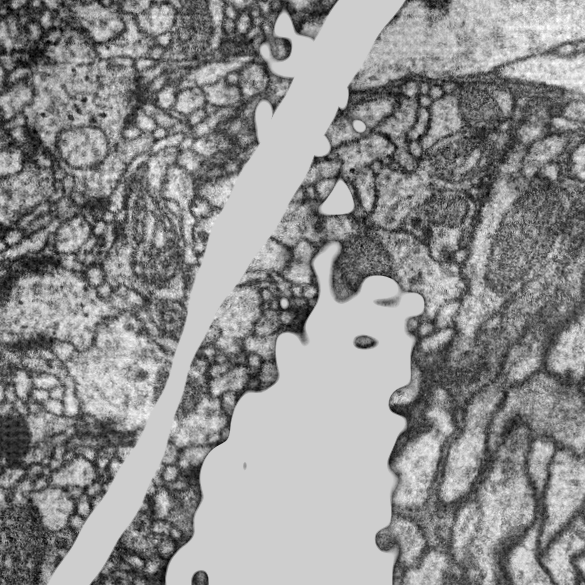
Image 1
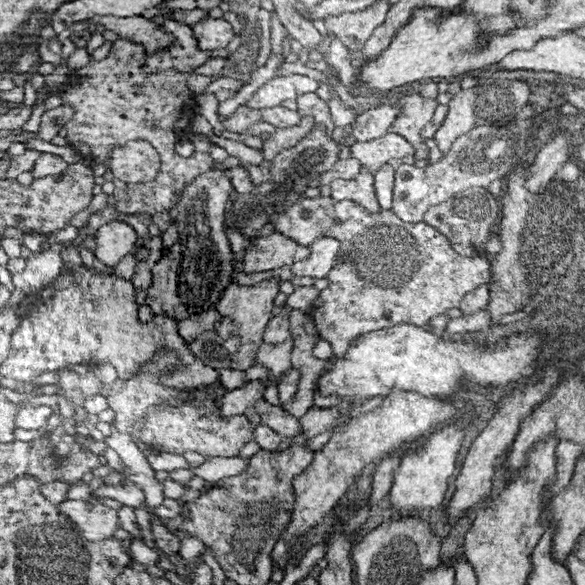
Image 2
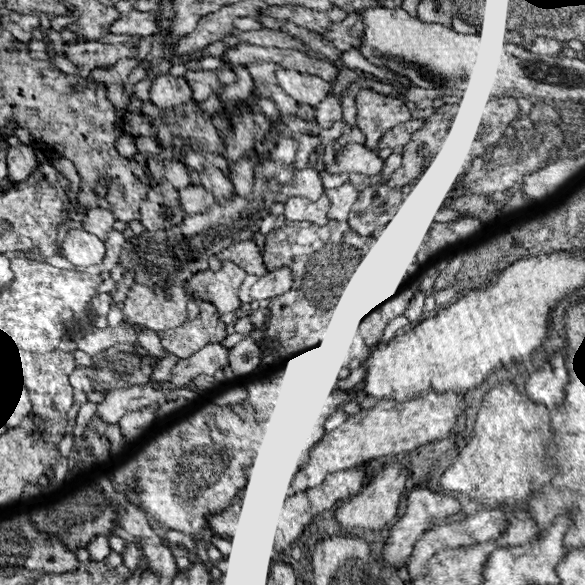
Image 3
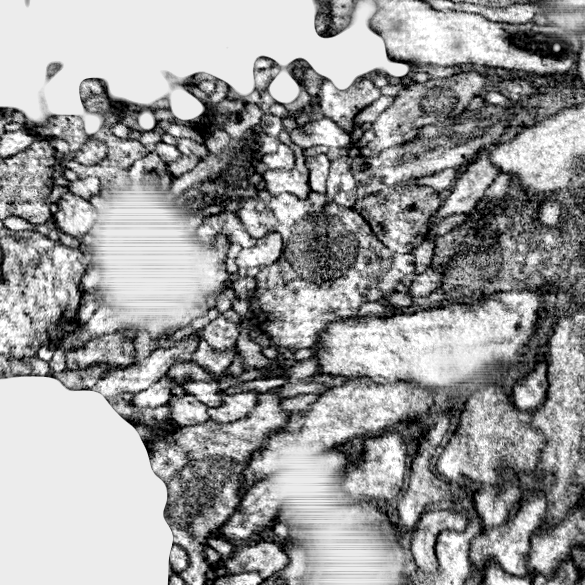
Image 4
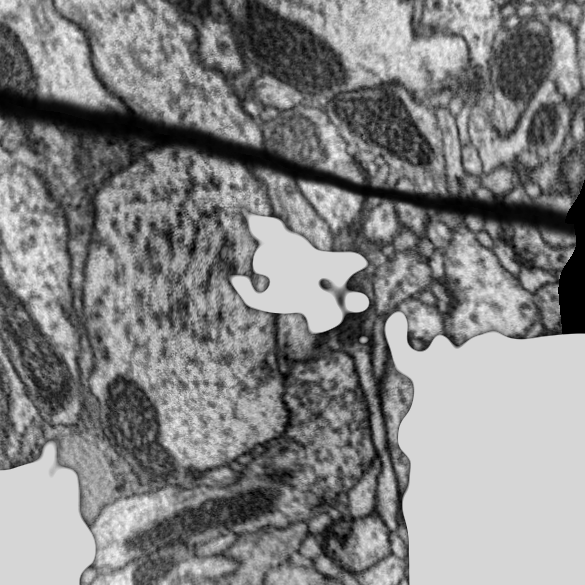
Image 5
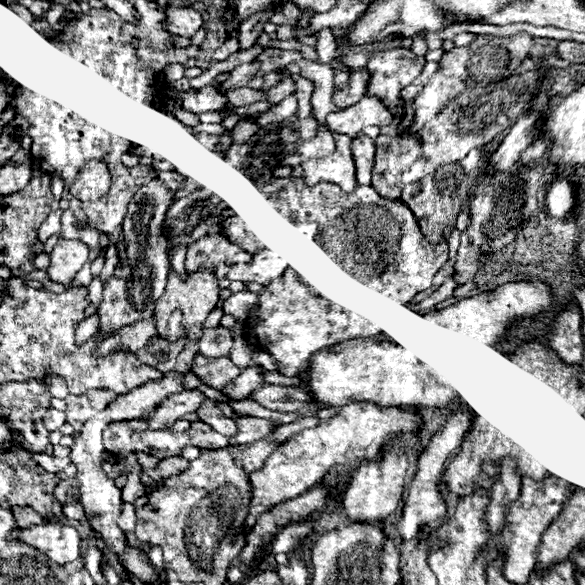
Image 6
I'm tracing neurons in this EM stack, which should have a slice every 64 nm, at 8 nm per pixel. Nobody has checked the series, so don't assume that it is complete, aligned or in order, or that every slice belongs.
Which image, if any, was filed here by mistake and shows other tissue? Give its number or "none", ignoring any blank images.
5

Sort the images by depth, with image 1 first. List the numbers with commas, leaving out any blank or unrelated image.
1, 2, 6, 4, 3

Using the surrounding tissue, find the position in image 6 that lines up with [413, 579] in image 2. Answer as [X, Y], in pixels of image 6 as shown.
[372, 581]

